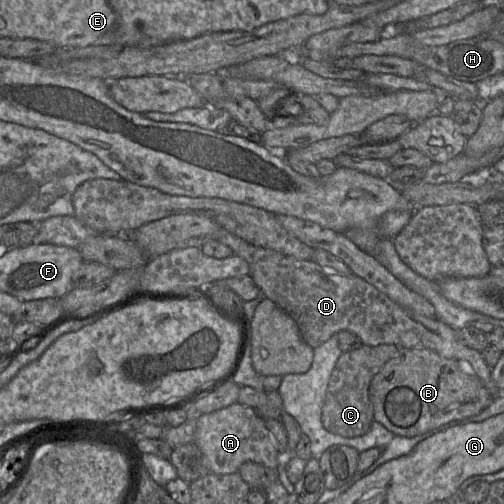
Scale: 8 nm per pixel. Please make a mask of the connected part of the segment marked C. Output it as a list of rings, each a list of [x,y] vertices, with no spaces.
[[[393,344],[361,345],[358,349],[341,354],[331,374],[322,407],[322,424],[328,432],[355,438],[369,431],[374,421],[369,398],[370,383],[384,364],[396,357],[401,349]]]

